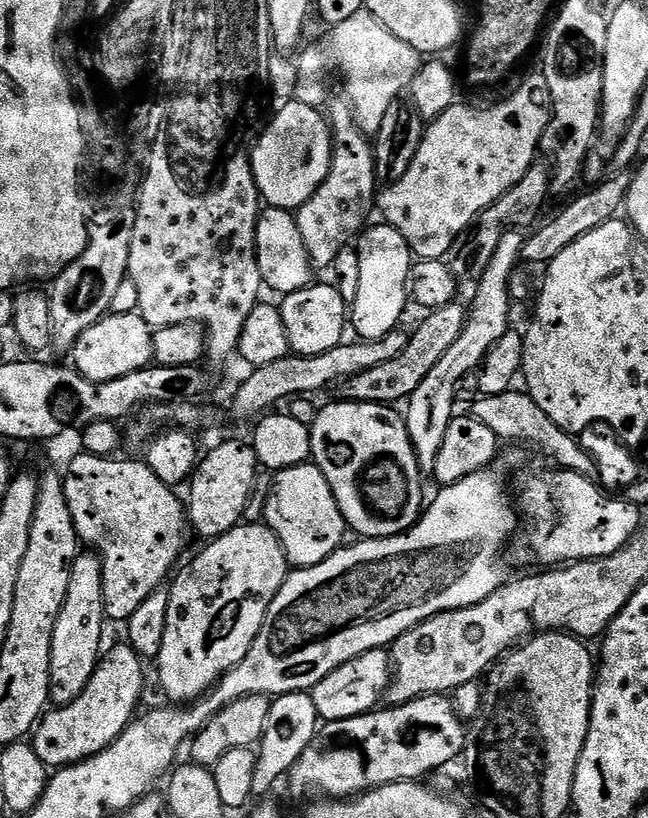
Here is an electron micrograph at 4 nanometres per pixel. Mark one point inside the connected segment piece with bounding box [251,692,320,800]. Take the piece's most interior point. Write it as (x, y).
(293, 722)

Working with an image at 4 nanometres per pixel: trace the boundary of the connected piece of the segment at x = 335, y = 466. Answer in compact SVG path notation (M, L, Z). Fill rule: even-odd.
M337 402L328 404L316 413L316 420L310 425L312 430L312 460L330 482L330 490L344 515L345 525L352 528L360 538L381 540L387 536L397 536L414 527L422 515L426 504L424 484L414 446L410 442L408 427L401 413L386 404L362 404Z

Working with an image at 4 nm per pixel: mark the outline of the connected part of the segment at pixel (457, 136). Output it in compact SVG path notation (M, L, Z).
M542 74L526 77L521 82L520 89L513 96L508 96L501 104L492 104L489 108L471 108L468 104L454 103L452 107L448 108L441 116L425 127L424 137L418 146L418 154L414 154L414 162L410 162L410 170L406 170L406 174L402 174L402 178L398 182L387 185L379 193L378 212L384 215L381 216L383 223L388 224L394 230L398 230L408 239L408 245L416 260L444 260L448 255L450 246L458 238L458 234L465 232L488 207L494 202L498 202L498 198L502 198L502 194L506 194L506 190L510 190L522 179L522 174L526 174L526 170L530 170L532 164L537 163L538 153L540 152L540 139L548 129L548 121L551 118L552 99L550 98L550 86L546 86L546 78Z

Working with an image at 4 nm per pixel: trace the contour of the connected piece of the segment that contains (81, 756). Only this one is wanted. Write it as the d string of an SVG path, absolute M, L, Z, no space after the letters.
M120 642L109 652L107 649L103 653L86 690L82 690L74 702L45 711L30 743L49 770L68 768L89 760L94 754L106 750L106 746L110 746L126 731L137 715L136 707L144 692L144 668L145 661L139 654L127 642Z

